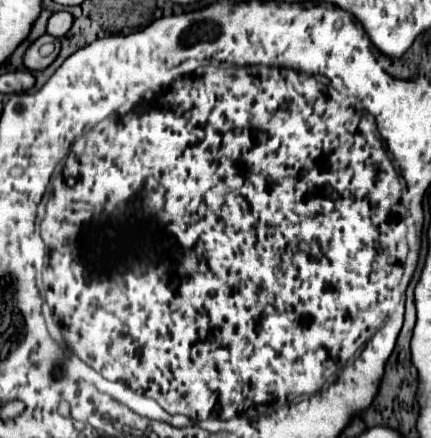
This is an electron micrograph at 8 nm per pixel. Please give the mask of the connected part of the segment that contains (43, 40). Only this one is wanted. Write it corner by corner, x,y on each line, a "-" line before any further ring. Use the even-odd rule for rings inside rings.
41,36
39,40
35,40
31,46
29,46
29,50
25,52
25,66
29,68
29,70
45,70
57,56
59,56
59,50
61,50
61,44
59,44
59,40
55,40
55,38
51,38
51,36
-
47,44
51,44
55,50
51,52
51,54
41,54
41,48
43,46
47,46

